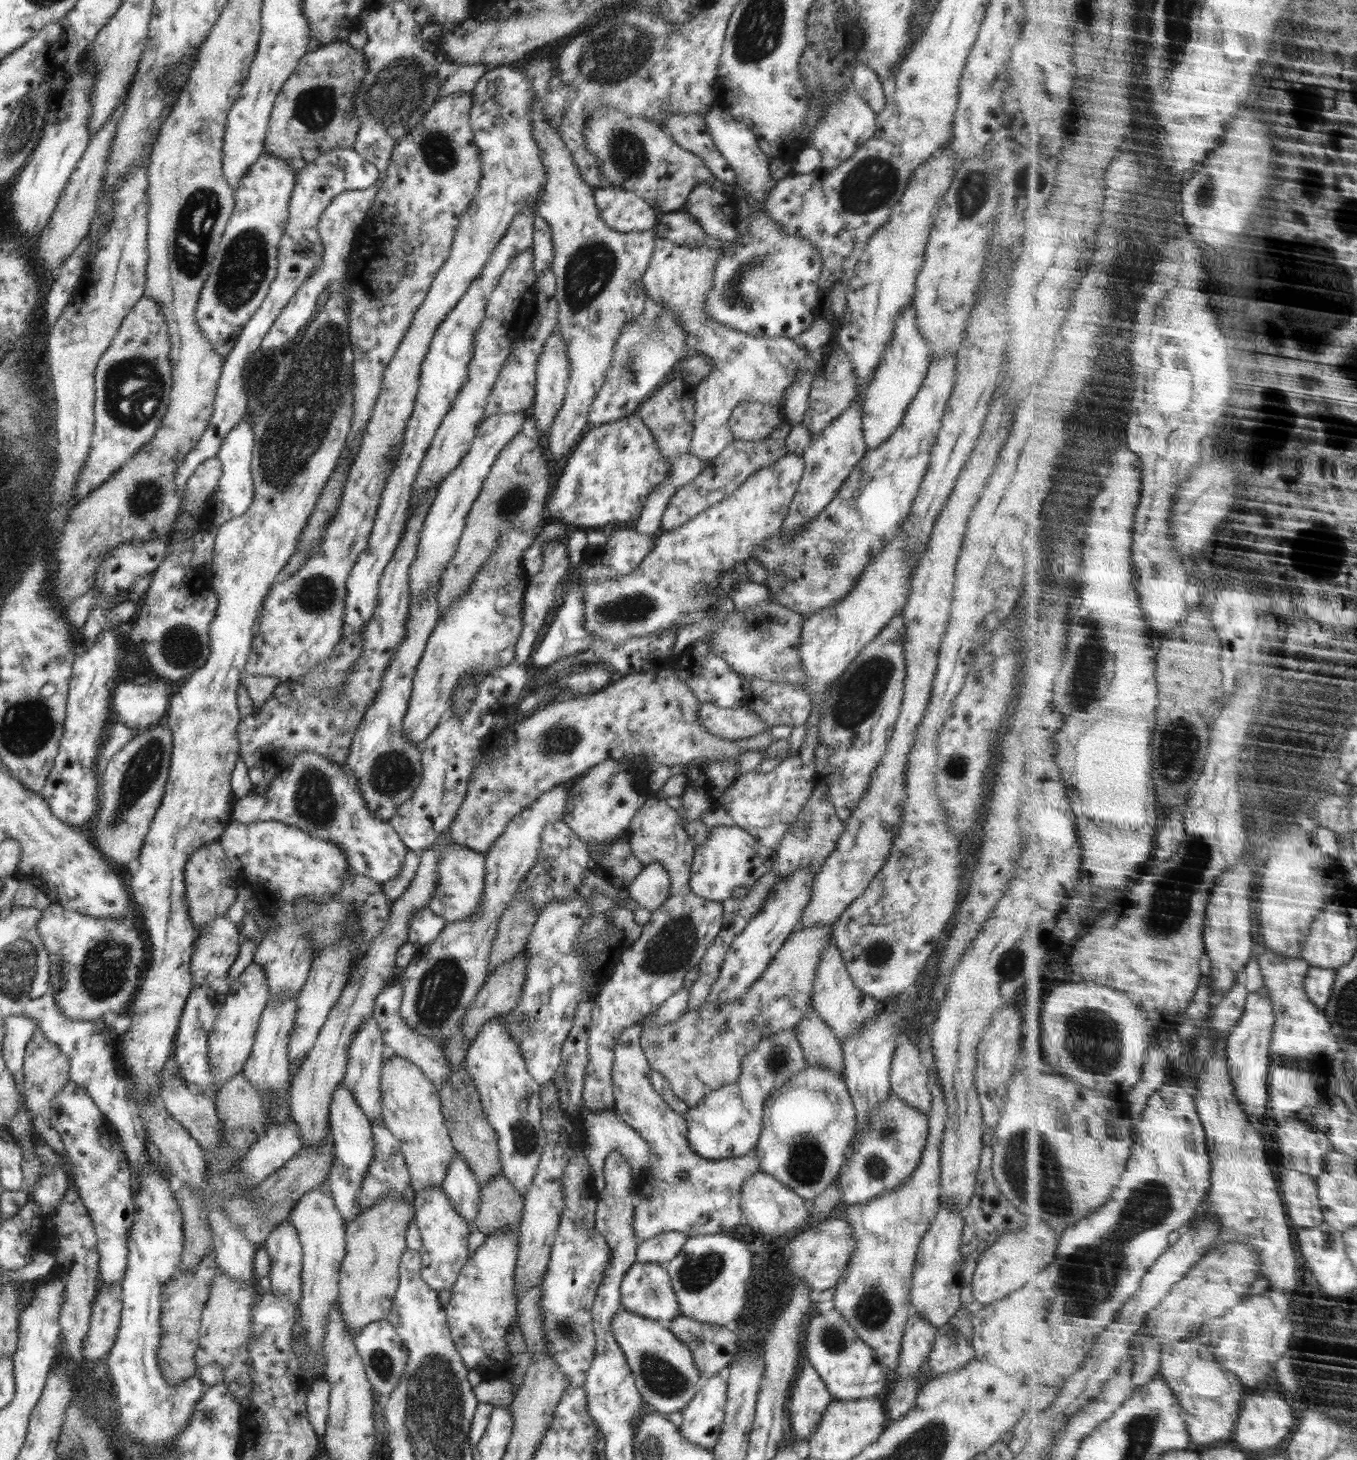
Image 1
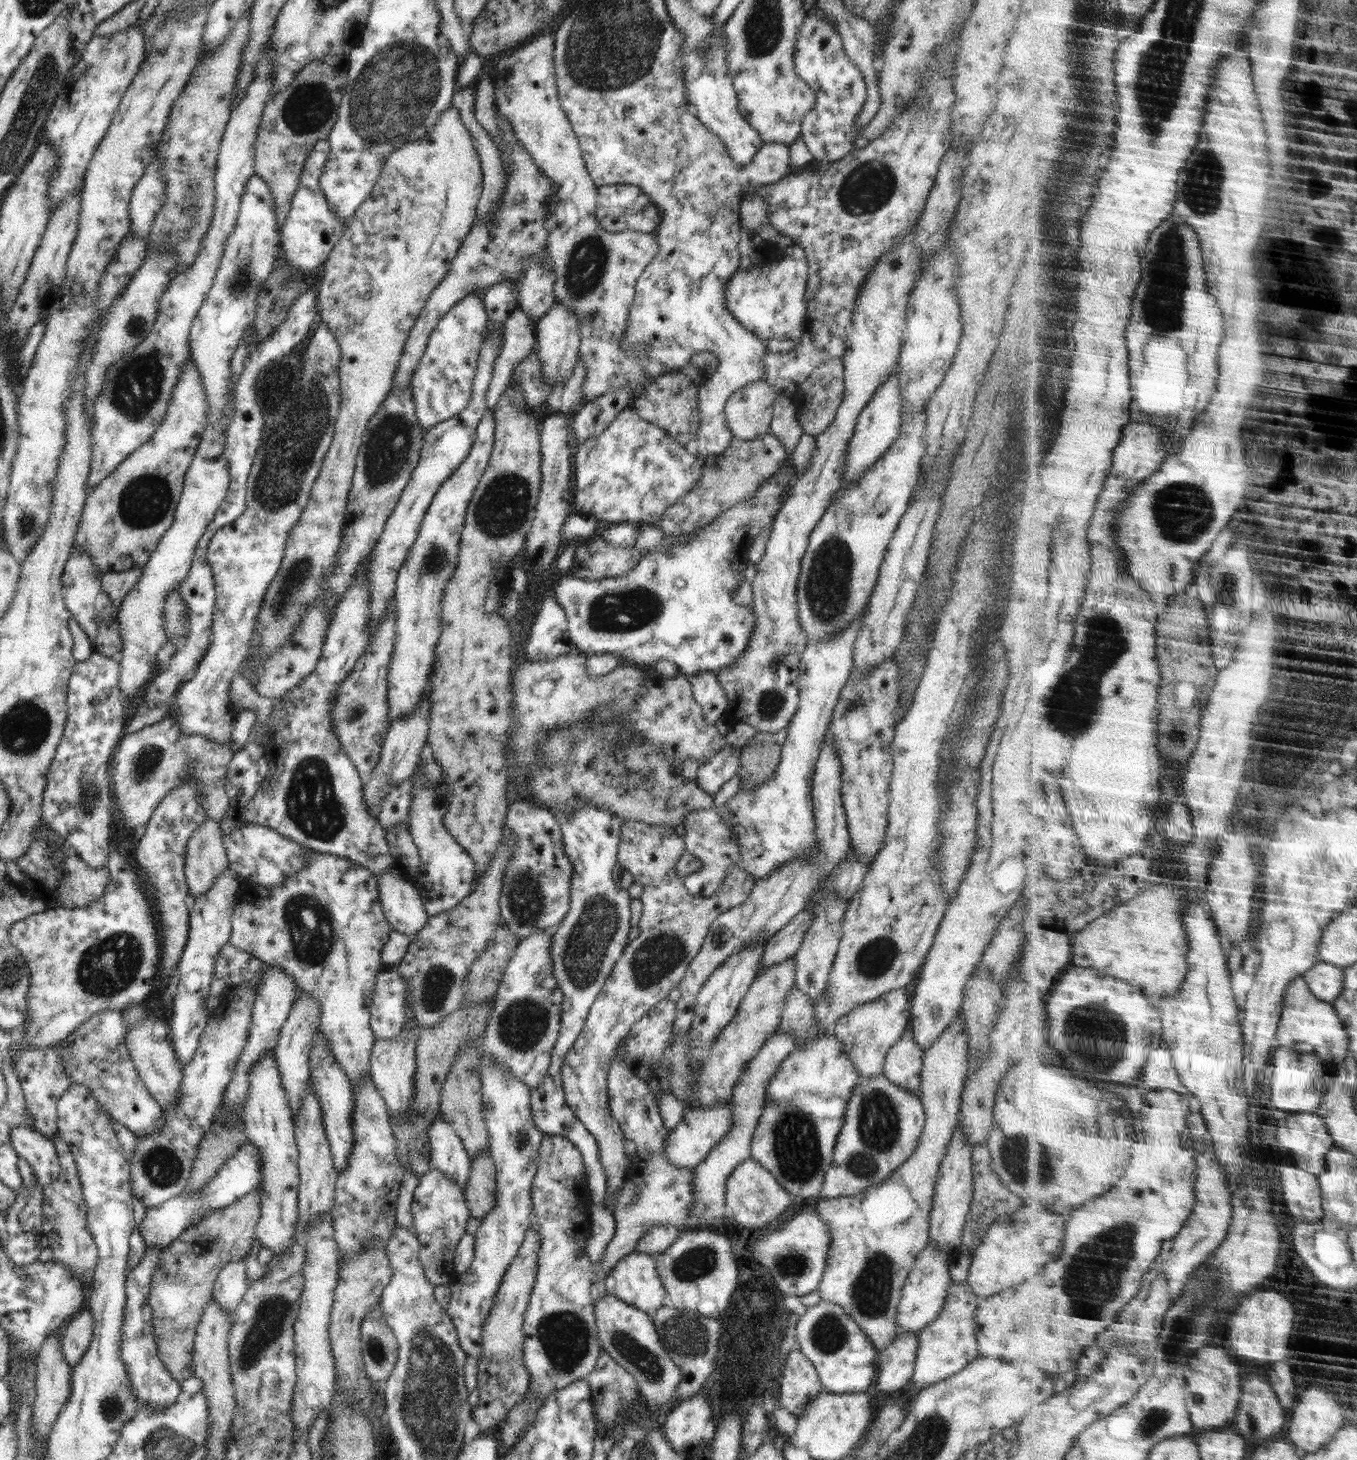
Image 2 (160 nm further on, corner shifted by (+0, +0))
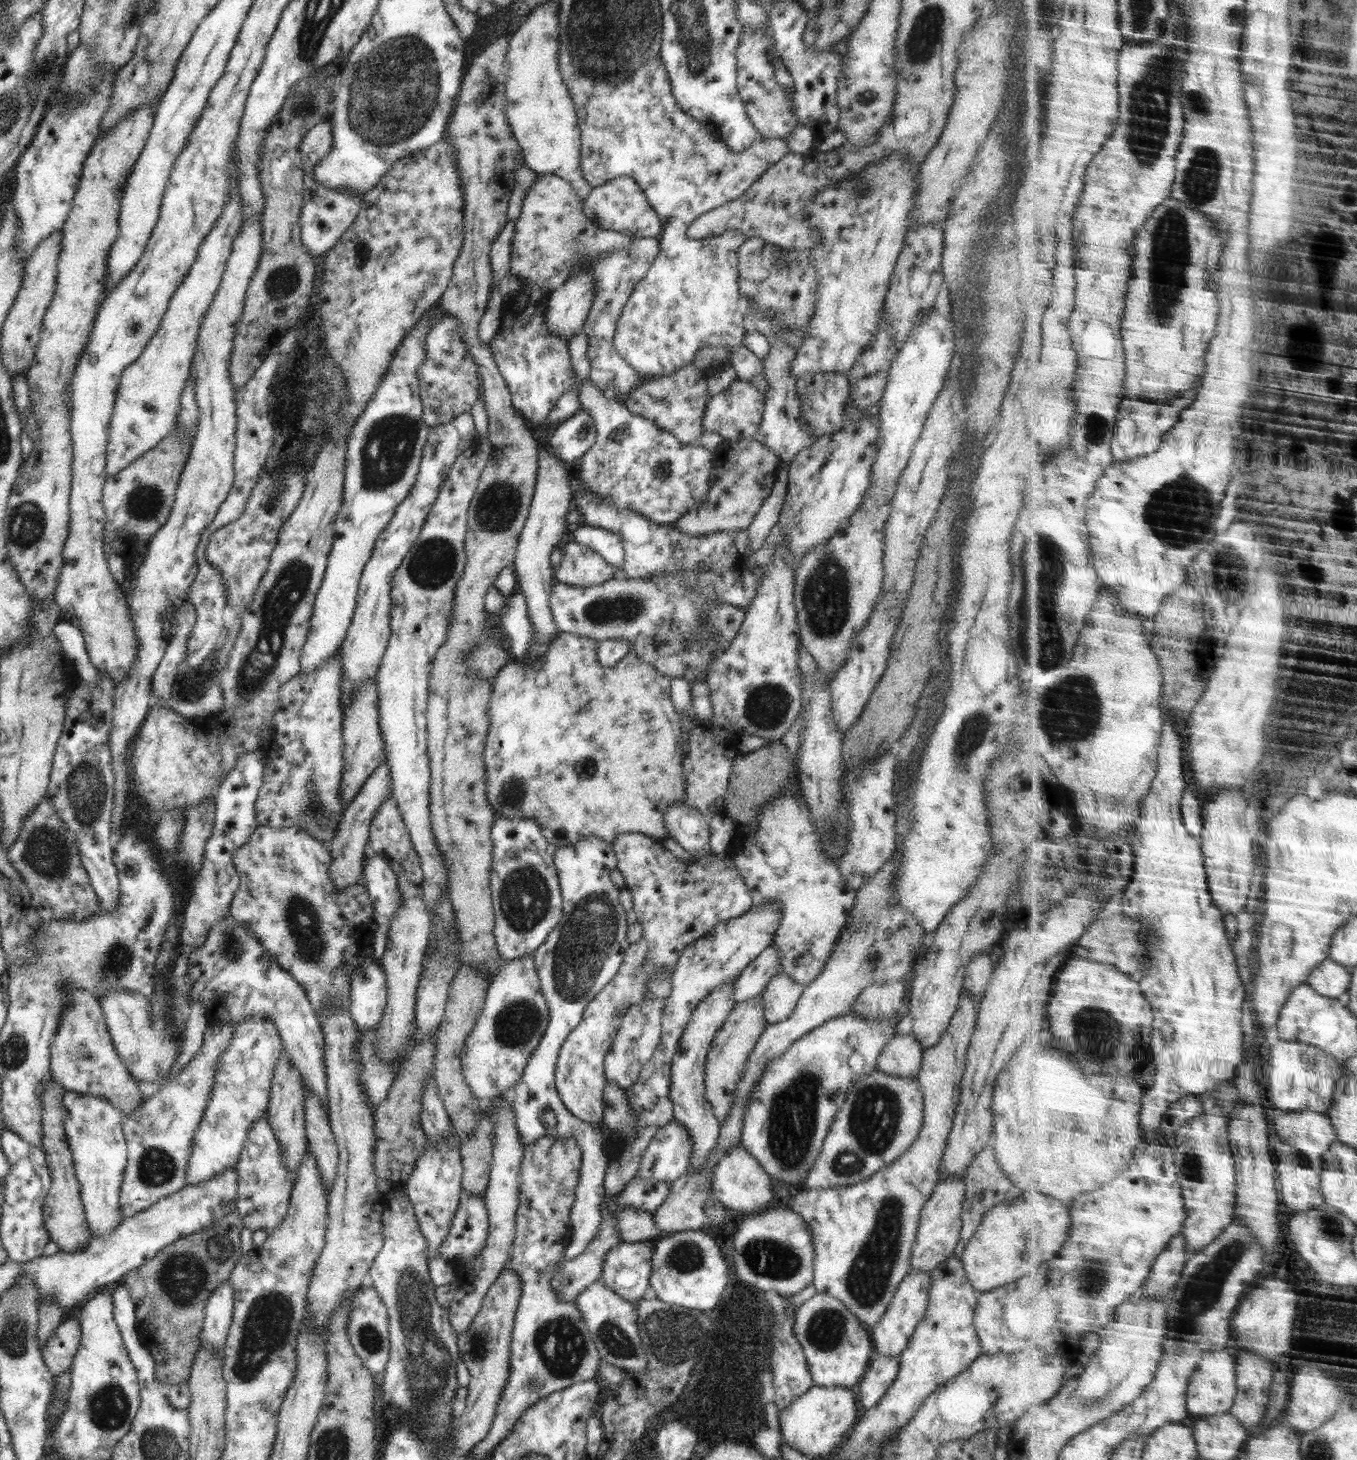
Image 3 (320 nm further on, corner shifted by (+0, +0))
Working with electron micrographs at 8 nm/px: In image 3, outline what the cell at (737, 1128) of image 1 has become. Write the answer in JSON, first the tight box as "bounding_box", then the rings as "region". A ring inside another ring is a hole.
{"bounding_box":[637,1120,694,1184],"region":[[[672,1120],[669,1124],[658,1127],[646,1152],[642,1154],[637,1181],[653,1178],[668,1184],[674,1182],[690,1165],[692,1150],[694,1142],[691,1142],[688,1129],[682,1127],[678,1121]]]}

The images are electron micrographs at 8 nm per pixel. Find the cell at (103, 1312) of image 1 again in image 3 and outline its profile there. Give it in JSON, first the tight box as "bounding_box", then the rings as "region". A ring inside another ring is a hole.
{"bounding_box":[41,1318,81,1375],"region":[[[79,1318],[61,1322],[41,1348],[44,1365],[53,1375],[69,1371],[81,1337]]]}

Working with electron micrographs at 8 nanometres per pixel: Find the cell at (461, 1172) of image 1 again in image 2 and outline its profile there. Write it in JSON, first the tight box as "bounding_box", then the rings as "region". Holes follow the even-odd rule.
{"bounding_box":[428,1117,471,1192],"region":[[[440,1117],[431,1123],[428,1135],[432,1167],[441,1170],[463,1192],[470,1176],[471,1160],[460,1137]]]}

